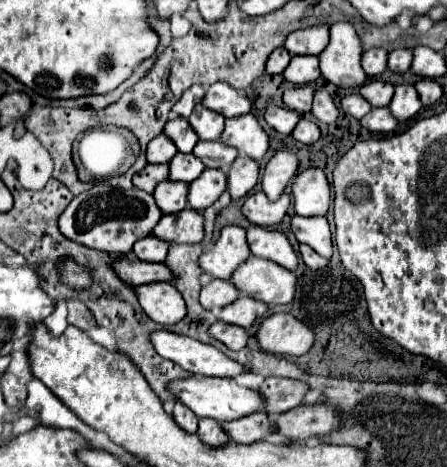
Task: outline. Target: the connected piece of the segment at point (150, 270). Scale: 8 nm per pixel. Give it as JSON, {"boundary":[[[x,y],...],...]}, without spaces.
{"boundary":[[[121,259],[119,263],[115,263],[115,271],[119,277],[131,281],[135,287],[145,285],[145,283],[155,283],[155,281],[173,283],[177,279],[165,263],[145,263],[145,261]]]}

